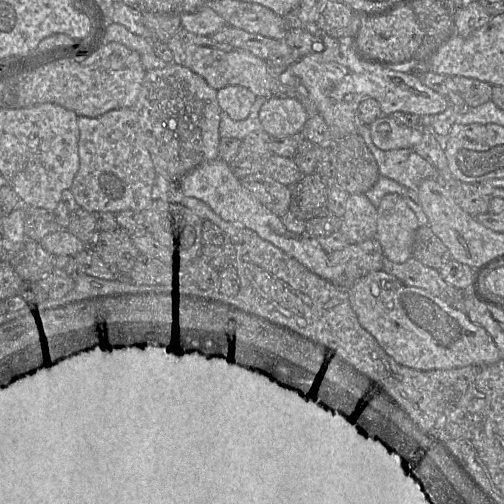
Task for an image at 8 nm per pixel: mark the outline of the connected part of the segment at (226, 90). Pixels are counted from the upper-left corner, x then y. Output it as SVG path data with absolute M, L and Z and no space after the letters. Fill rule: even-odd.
M229 85L217 90L221 110L235 121L244 120L249 116L256 98L251 90L240 85Z

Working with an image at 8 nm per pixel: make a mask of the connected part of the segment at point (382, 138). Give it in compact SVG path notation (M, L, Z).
M383 115L368 125L373 143L382 150L411 149L422 139L421 128L399 125Z

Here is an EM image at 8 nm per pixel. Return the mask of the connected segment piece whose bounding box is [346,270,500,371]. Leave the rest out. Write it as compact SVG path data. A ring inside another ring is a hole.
M375 270L368 272L367 274L357 279L354 283L352 283L348 288L346 288L346 290L350 297L351 306L360 324L366 331L368 331L373 336L373 338L377 341L380 347L401 365L416 370L430 371L430 370L453 369L469 365L491 365L500 360L499 350L496 344L494 343L493 339L491 338L491 336L487 333L487 331L483 327L473 323L468 318L468 316L465 314L464 311L462 311L460 308L456 308L454 306L449 305L441 298L434 296L433 294L427 292L424 289L404 284L399 279L385 272L384 270Z

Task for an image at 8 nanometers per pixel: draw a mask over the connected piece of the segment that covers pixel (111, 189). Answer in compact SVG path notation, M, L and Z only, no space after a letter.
M134 107L110 110L98 117L79 116L78 127L80 165L70 189L79 206L89 212L113 213L149 208L157 173Z

